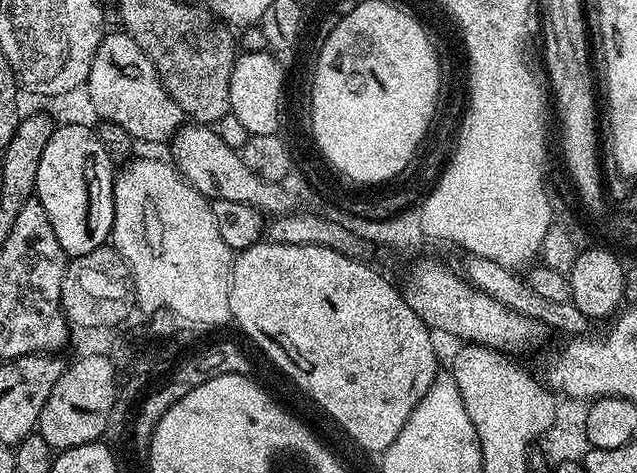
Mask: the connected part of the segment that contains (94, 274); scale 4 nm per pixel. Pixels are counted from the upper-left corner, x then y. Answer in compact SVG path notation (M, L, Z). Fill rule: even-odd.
M102 247L66 264L61 288L61 309L70 326L81 329L113 329L135 309L133 272L120 253L112 247Z

